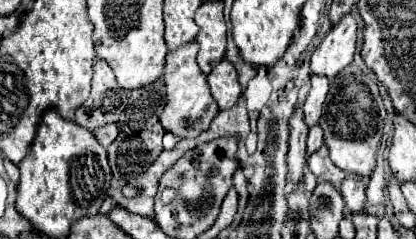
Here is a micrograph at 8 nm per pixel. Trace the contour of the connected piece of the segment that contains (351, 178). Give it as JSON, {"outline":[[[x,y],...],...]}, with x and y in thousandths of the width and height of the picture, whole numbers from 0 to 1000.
{"outline":[[[832,732],[822,782],[817,782],[822,833],[841,891],[865,891],[880,849],[880,757],[856,749],[856,732]]]}

